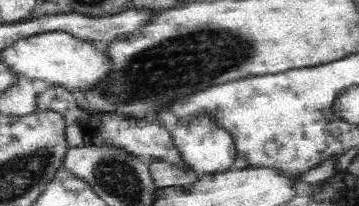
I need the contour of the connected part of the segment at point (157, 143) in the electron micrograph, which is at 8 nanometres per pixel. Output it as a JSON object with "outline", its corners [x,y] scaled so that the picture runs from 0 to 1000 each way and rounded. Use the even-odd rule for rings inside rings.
{"outline":[[[142,417],[131,442],[106,461],[106,529],[139,529],[181,568],[187,597],[184,670],[189,670],[195,718],[245,689],[270,689],[273,699],[290,689],[334,709],[334,718],[351,723],[351,738],[384,748],[404,777],[440,767],[443,782],[462,782],[515,835],[540,830],[515,782],[507,728],[485,699],[476,636],[468,636],[457,597],[437,578],[351,583],[326,549],[295,549],[284,563],[240,549],[214,519],[209,466],[195,442],[175,442],[167,417]]]}

